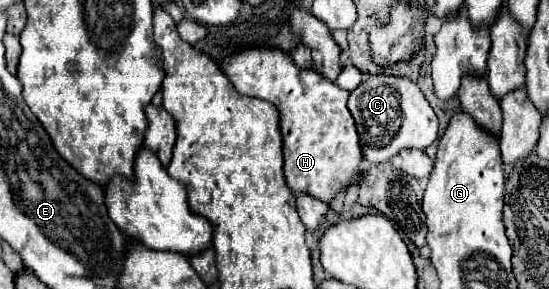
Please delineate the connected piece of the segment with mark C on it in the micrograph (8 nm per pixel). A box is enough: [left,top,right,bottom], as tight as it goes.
[349,75,437,165]

